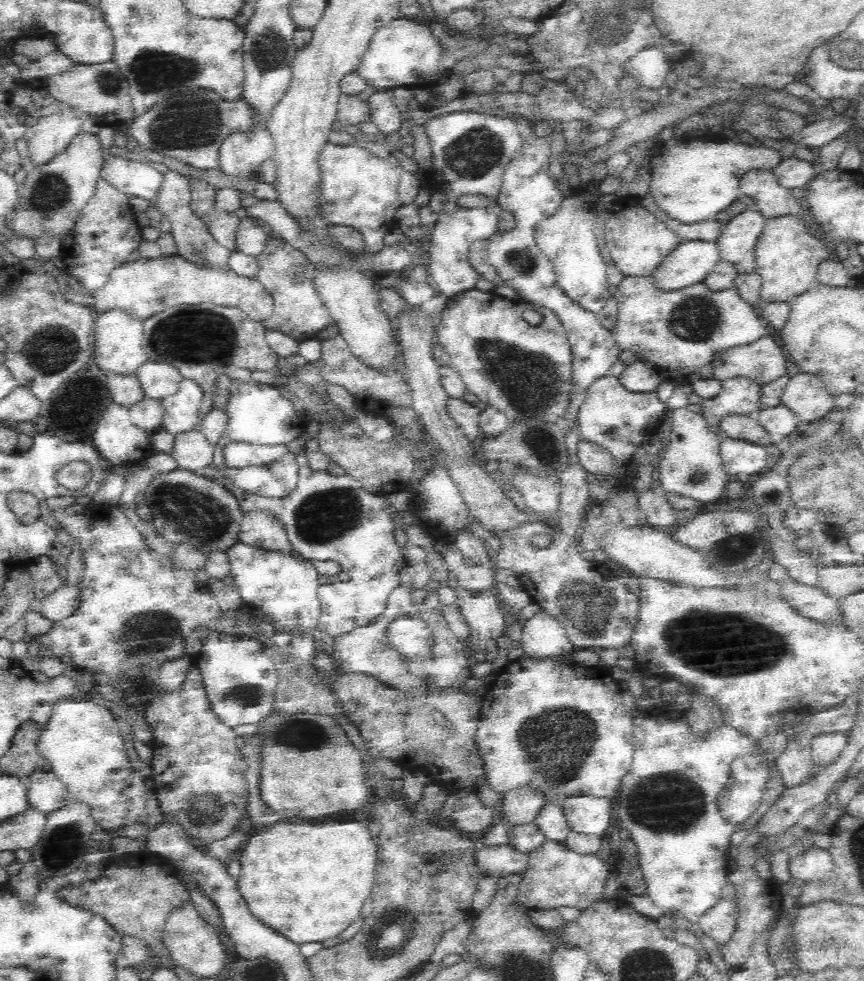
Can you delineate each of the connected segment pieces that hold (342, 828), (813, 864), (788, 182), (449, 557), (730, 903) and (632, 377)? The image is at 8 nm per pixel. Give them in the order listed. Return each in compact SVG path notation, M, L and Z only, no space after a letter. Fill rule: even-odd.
M276 822L269 826L261 827L258 834L252 833L254 836L247 837L244 852L241 849L237 854L242 864L237 885L250 906L250 912L298 946L322 943L342 934L360 916L362 904L374 886L377 848L370 830L362 822Z
M810 844L802 854L789 862L792 878L812 882L812 880L828 880L834 874L834 861L828 849Z
M794 155L782 159L776 168L772 169L778 182L786 188L805 188L818 171L815 163L802 160Z
M458 550L445 552L443 560L449 574L456 577L462 588L472 592L494 588L496 581L493 563L468 563Z
M722 898L700 917L697 927L715 940L719 946L729 942L737 923L738 909L735 899Z
M638 360L622 371L619 381L632 392L654 392L663 378L650 361Z

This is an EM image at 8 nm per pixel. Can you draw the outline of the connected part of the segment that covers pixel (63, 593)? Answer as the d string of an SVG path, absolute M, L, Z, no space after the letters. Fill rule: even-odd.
M64 582L53 593L37 602L35 608L42 616L55 623L74 614L79 606L79 588L77 585L68 586Z

